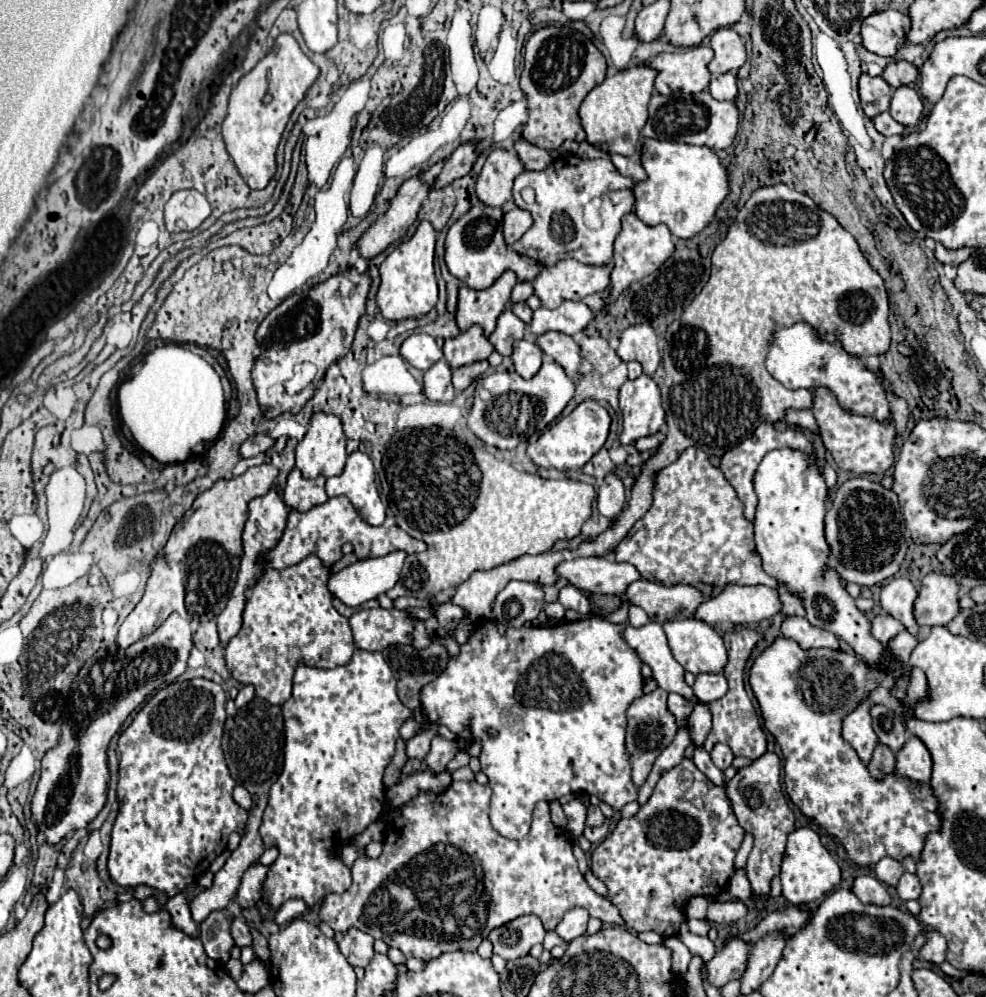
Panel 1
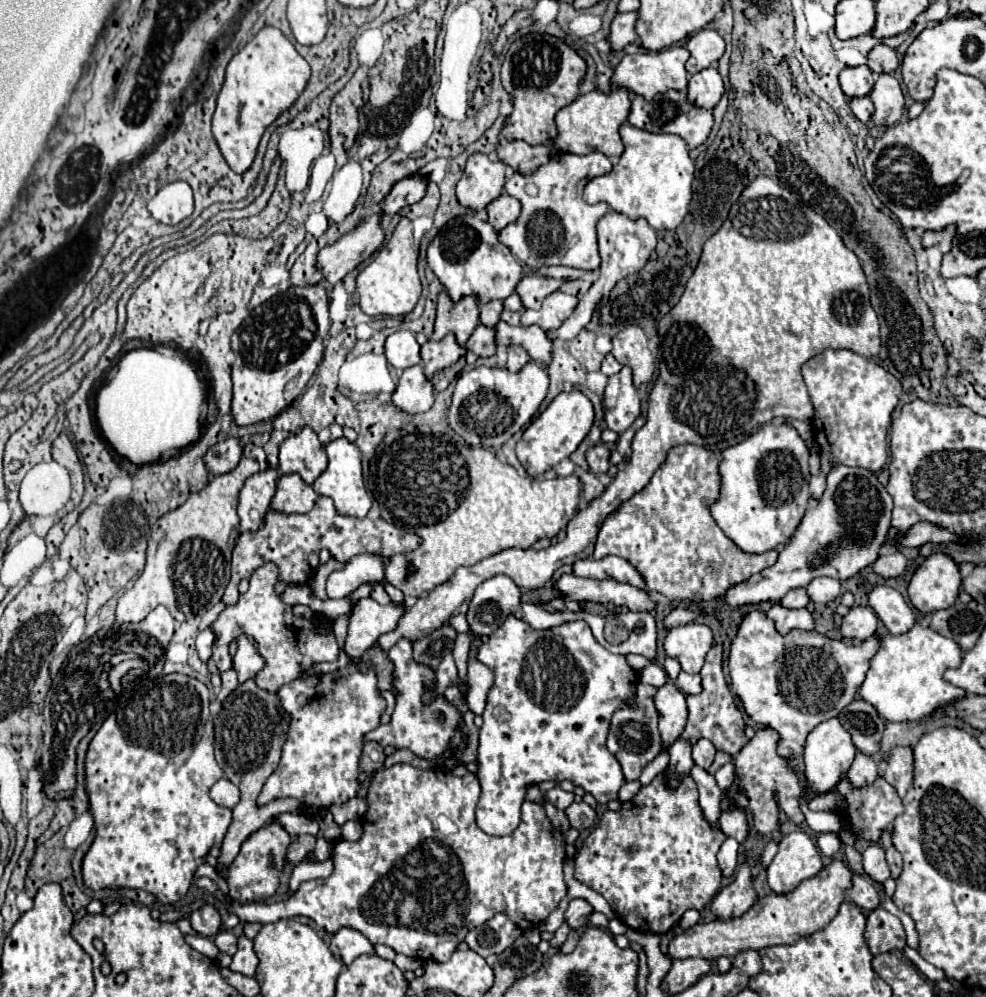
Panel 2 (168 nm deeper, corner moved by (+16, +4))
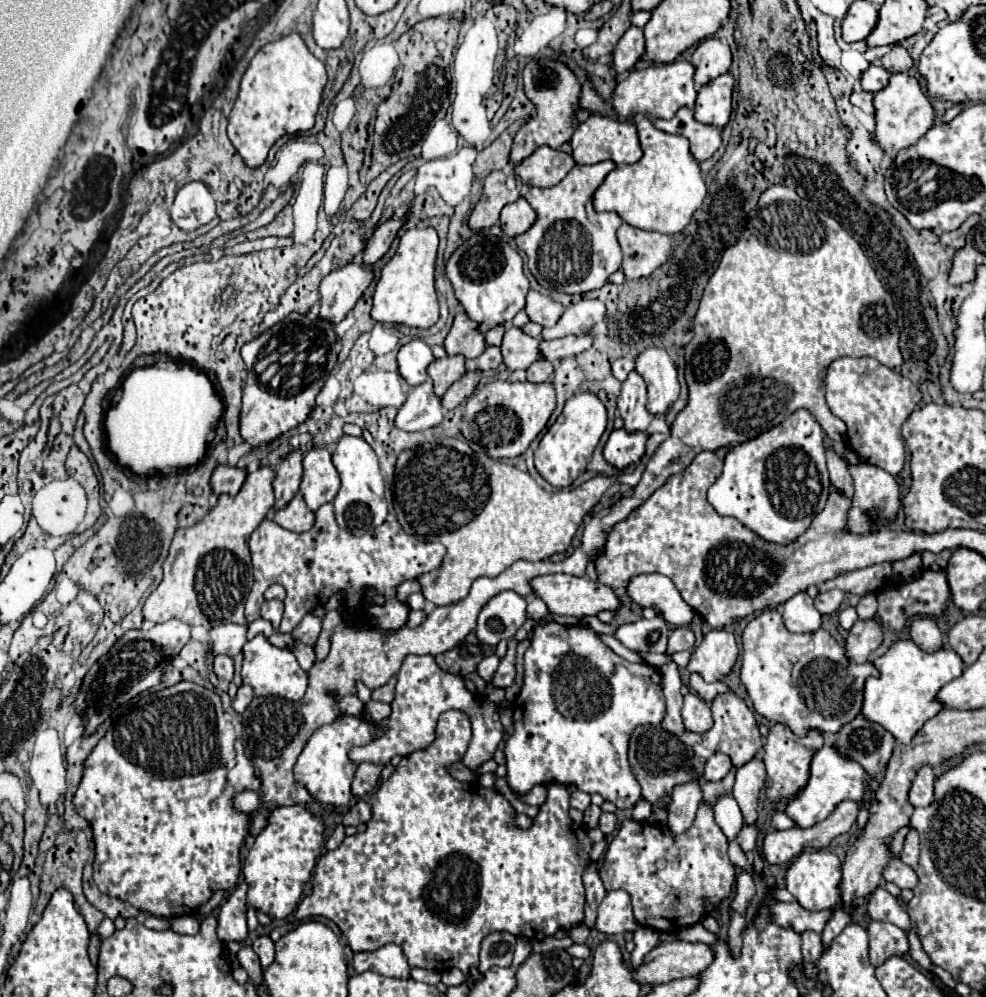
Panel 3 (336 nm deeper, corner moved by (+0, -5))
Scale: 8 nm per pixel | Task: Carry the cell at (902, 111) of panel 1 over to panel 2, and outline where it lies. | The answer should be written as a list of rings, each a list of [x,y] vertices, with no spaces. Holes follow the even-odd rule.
[[[882,73],[870,91],[874,103],[872,123],[876,127],[892,127],[904,115],[904,93],[896,77]]]

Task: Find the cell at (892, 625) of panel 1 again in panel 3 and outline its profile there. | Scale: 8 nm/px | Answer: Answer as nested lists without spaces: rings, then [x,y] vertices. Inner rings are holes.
[[[868,618],[868,620],[858,620],[852,628],[850,634],[846,638],[846,654],[852,662],[862,664],[868,662],[872,652],[882,644],[884,632],[882,632],[882,624],[876,618]]]

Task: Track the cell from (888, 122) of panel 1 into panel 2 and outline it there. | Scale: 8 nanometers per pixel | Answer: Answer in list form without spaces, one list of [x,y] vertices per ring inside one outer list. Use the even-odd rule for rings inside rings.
[[[864,95],[864,97],[852,97],[850,99],[850,109],[852,109],[852,113],[862,123],[868,123],[870,121],[870,115],[874,113],[874,105],[872,105],[872,101],[870,101],[868,95]]]

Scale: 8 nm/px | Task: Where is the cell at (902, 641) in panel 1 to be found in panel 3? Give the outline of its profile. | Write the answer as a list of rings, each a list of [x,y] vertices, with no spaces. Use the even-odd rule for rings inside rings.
[[[766,610],[748,622],[742,634],[742,668],[740,680],[748,690],[754,710],[764,716],[770,724],[784,724],[796,736],[806,736],[808,730],[818,730],[822,734],[836,734],[844,724],[852,722],[864,700],[866,678],[878,678],[878,670],[872,662],[856,664],[846,656],[846,650],[828,634],[826,630],[816,630],[810,634],[790,634],[784,628],[778,610]]]

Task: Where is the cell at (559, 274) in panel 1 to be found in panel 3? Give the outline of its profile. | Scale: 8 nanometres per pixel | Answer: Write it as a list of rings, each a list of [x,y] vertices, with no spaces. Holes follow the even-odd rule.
[[[530,290],[528,300],[526,300],[526,312],[532,322],[536,322],[540,326],[554,326],[558,322],[558,318],[562,316],[564,306],[560,302],[552,300],[550,296]]]

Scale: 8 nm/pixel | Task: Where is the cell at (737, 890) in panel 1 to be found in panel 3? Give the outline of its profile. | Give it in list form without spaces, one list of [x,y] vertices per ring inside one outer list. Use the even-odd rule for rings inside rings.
[[[742,826],[740,834],[738,834],[738,844],[744,852],[750,852],[754,846],[756,846],[756,840],[758,840],[758,830],[752,828],[752,826]]]

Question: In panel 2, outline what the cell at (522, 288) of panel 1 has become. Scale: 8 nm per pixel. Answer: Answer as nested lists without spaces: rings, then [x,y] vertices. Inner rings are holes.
[[[490,301],[486,305],[480,307],[480,323],[484,327],[494,327],[500,321],[500,313],[502,313],[502,301]]]

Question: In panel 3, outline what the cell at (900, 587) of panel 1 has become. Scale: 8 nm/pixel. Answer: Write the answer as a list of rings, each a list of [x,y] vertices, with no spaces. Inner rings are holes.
[[[914,616],[910,620],[910,638],[922,650],[940,650],[942,646],[942,632],[932,618]]]

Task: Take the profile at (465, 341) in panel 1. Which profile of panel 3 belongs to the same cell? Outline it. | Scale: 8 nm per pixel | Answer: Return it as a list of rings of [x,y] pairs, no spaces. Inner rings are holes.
[[[456,354],[456,356],[446,356],[446,358],[436,358],[430,366],[428,366],[428,376],[434,382],[434,392],[436,396],[444,396],[444,392],[466,374],[466,366],[464,366],[464,356]]]

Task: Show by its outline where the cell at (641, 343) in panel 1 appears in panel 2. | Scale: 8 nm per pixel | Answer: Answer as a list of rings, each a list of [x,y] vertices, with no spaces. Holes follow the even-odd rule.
[[[630,325],[624,331],[620,331],[614,339],[614,349],[612,355],[622,363],[632,369],[634,385],[640,387],[642,383],[648,385],[654,379],[656,363],[654,357],[648,349],[648,337],[638,325]]]

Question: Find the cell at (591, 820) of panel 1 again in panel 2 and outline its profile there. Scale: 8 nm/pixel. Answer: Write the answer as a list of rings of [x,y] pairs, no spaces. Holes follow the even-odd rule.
[[[584,801],[582,803],[572,803],[564,813],[566,813],[570,825],[574,829],[578,829],[578,831],[590,829],[594,825],[594,821],[596,821],[596,811],[590,805],[586,805]]]

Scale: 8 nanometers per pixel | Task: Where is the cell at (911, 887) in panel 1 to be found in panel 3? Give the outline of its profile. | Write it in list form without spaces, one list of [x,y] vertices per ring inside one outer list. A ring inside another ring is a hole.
[[[914,830],[908,832],[906,842],[904,842],[904,850],[900,854],[900,860],[912,868],[918,866],[918,858],[920,858],[920,850],[918,850],[918,834]]]

